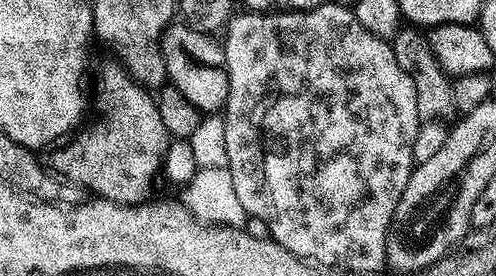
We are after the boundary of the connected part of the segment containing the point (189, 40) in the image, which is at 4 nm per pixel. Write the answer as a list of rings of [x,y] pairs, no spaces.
[[[174,22],[165,30],[165,35],[161,37],[161,53],[165,63],[165,75],[168,83],[176,87],[183,98],[198,109],[201,114],[217,114],[224,109],[229,93],[229,75],[225,69],[225,49],[220,43],[217,44],[212,35],[208,32],[200,32],[189,27],[184,22]]]

